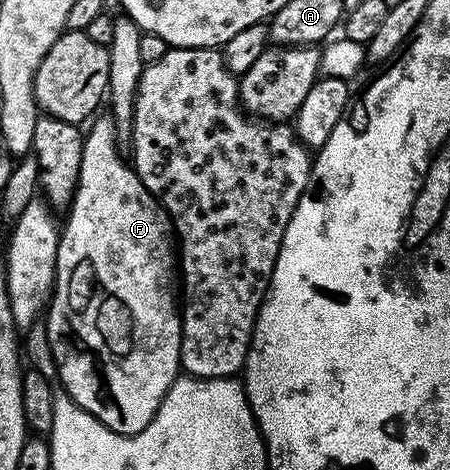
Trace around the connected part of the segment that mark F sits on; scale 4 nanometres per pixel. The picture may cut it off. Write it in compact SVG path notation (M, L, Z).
M111 116L99 117L84 133L76 194L58 233L56 279L46 309L46 328L52 357L56 360L56 377L64 384L63 392L78 407L90 411L90 415L110 427L110 431L133 437L154 419L166 391L170 391L181 372L178 249L174 244L172 218L142 183L135 168L120 158L121 146Z

